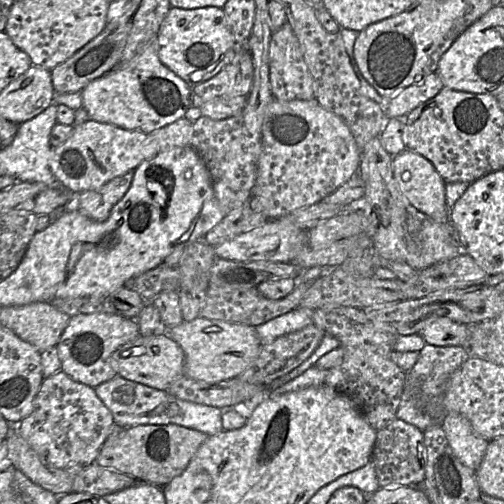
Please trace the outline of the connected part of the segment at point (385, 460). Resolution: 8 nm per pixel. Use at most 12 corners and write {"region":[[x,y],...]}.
{"region":[[396,417],[377,431],[380,488],[421,486],[423,432]]}

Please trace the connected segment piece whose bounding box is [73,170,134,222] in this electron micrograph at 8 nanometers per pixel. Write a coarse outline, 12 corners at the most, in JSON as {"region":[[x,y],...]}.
{"region":[[134,170],[95,190],[81,192],[73,207],[105,221],[131,186]]}

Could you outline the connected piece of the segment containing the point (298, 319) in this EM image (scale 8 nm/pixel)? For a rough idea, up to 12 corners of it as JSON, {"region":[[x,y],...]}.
{"region":[[298,306],[255,328],[263,344],[314,324],[314,311]]}

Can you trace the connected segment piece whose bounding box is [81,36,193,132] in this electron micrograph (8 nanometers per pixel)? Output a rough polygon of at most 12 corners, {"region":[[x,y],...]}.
{"region":[[158,36],[82,91],[89,119],[152,132],[183,118],[193,87]]}

